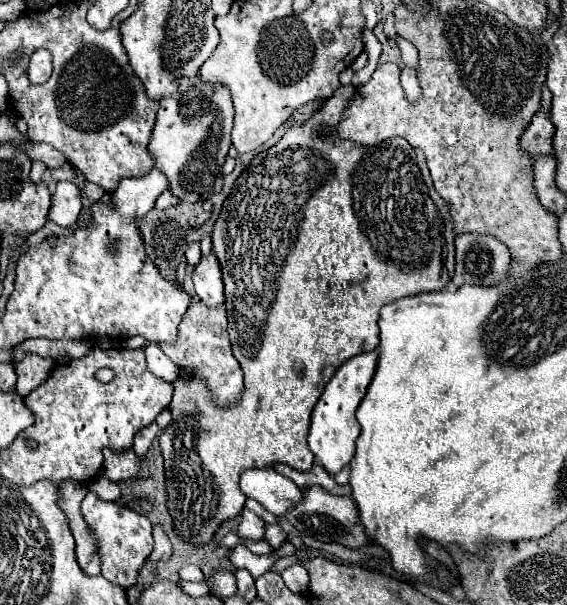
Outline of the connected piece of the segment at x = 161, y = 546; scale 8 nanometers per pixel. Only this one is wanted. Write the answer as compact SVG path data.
M161 526L153 528L153 538L155 538L155 548L153 548L151 556L159 558L159 560L165 560L171 554L171 544L169 544L165 532L161 530Z

